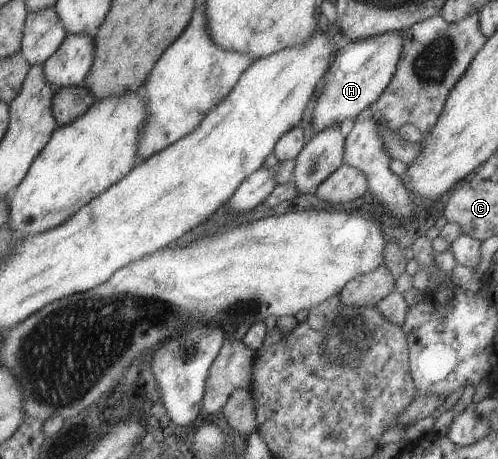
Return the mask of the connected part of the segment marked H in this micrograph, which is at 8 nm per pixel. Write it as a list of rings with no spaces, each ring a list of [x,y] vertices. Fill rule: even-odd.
[[[402,31],[386,32],[377,36],[355,41],[344,41],[325,77],[325,86],[313,111],[313,129],[322,131],[333,123],[341,124],[343,119],[355,120],[367,113],[371,103],[384,93],[403,50]]]

